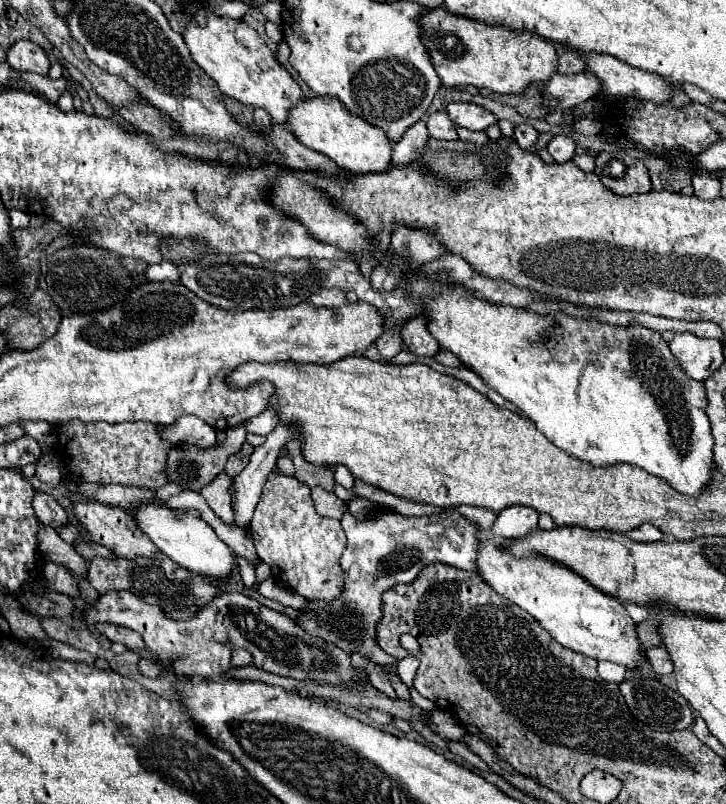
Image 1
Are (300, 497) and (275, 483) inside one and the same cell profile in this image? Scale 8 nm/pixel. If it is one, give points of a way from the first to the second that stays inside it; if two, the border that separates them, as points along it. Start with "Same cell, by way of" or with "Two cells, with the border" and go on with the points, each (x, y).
Same cell, by way of (288, 485)

